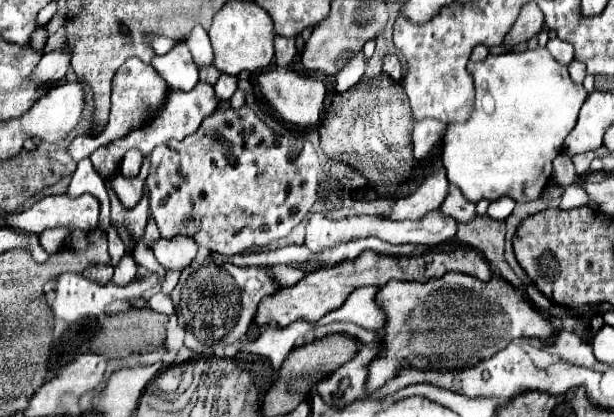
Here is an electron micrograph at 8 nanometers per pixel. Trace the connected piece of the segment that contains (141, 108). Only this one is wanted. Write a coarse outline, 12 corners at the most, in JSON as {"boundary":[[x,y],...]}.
{"boundary":[[137,57],[113,77],[111,115],[97,137],[69,145],[79,161],[139,129],[167,97],[167,83]]}

